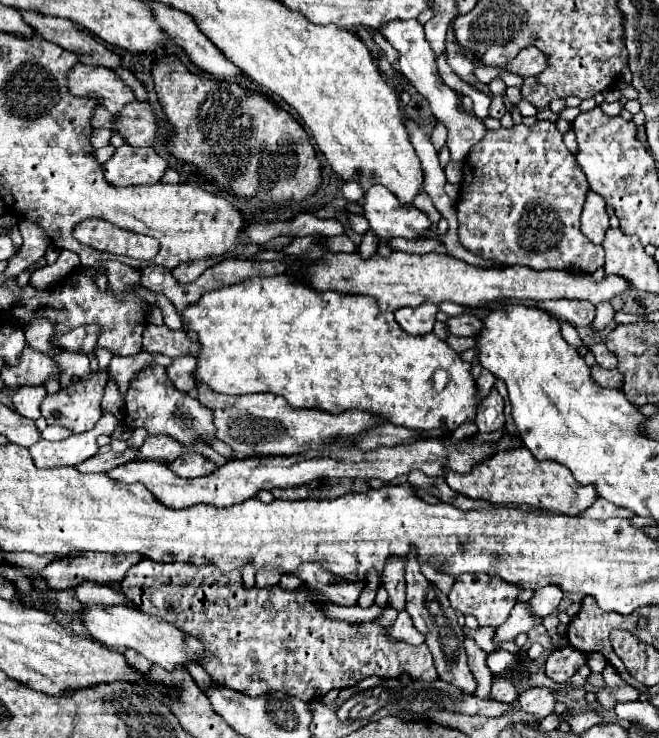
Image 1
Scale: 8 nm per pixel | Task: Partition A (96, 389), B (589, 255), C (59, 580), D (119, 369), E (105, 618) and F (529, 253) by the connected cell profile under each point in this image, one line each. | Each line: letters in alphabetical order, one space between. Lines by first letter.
A
B F
C
D
E

